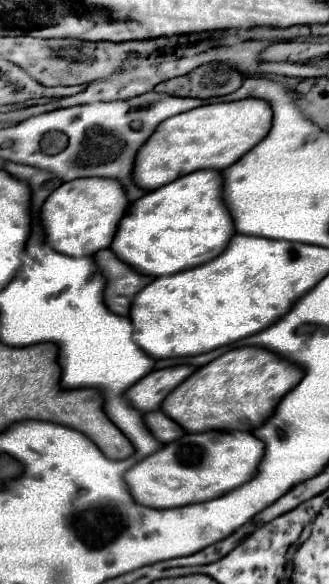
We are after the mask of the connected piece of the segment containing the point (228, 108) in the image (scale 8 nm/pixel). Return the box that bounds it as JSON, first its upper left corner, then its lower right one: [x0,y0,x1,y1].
[134,99,272,191]

